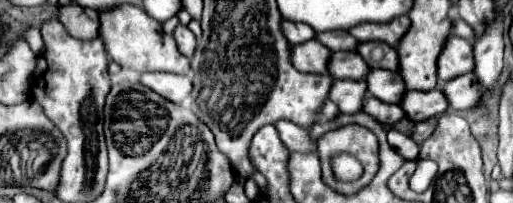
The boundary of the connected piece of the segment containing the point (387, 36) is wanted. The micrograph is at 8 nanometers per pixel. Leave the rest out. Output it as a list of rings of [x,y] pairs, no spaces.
[[[397,17],[391,23],[363,23],[359,27],[353,27],[349,33],[355,35],[359,41],[385,41],[391,47],[399,45],[399,39],[407,33],[407,27],[411,25],[409,17]]]

